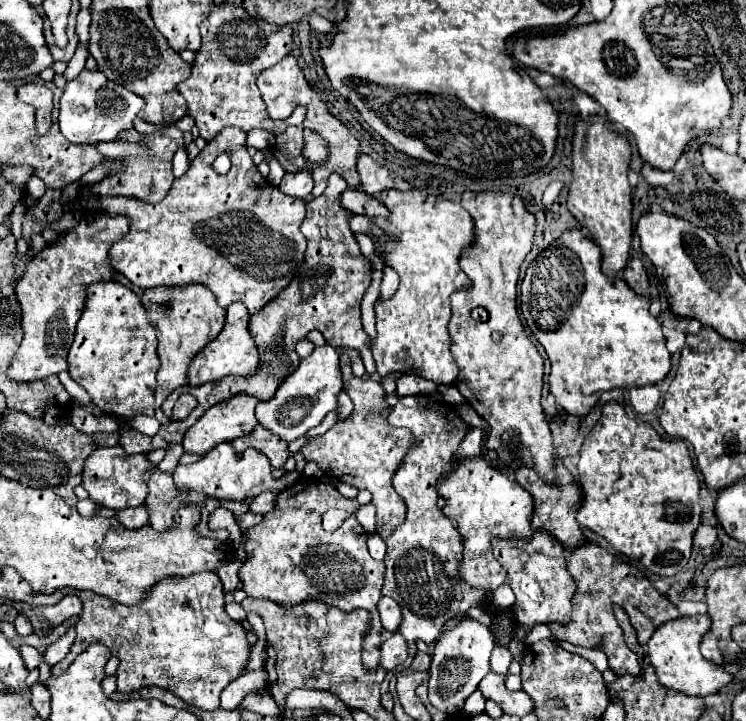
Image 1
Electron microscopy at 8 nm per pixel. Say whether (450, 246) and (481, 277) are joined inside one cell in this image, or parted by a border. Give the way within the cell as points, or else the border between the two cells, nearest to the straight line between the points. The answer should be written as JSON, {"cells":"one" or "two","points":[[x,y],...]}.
{"cells":"two","points":[[456,291],[466,291],[472,285],[468,275],[461,269],[459,261],[463,253],[468,251],[476,241],[476,233]]}

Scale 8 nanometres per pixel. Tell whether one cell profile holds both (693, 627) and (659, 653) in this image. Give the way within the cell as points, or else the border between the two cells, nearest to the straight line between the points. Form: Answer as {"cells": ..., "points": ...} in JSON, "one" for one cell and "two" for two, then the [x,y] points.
{"cells":"one","points":[[665,652]]}

